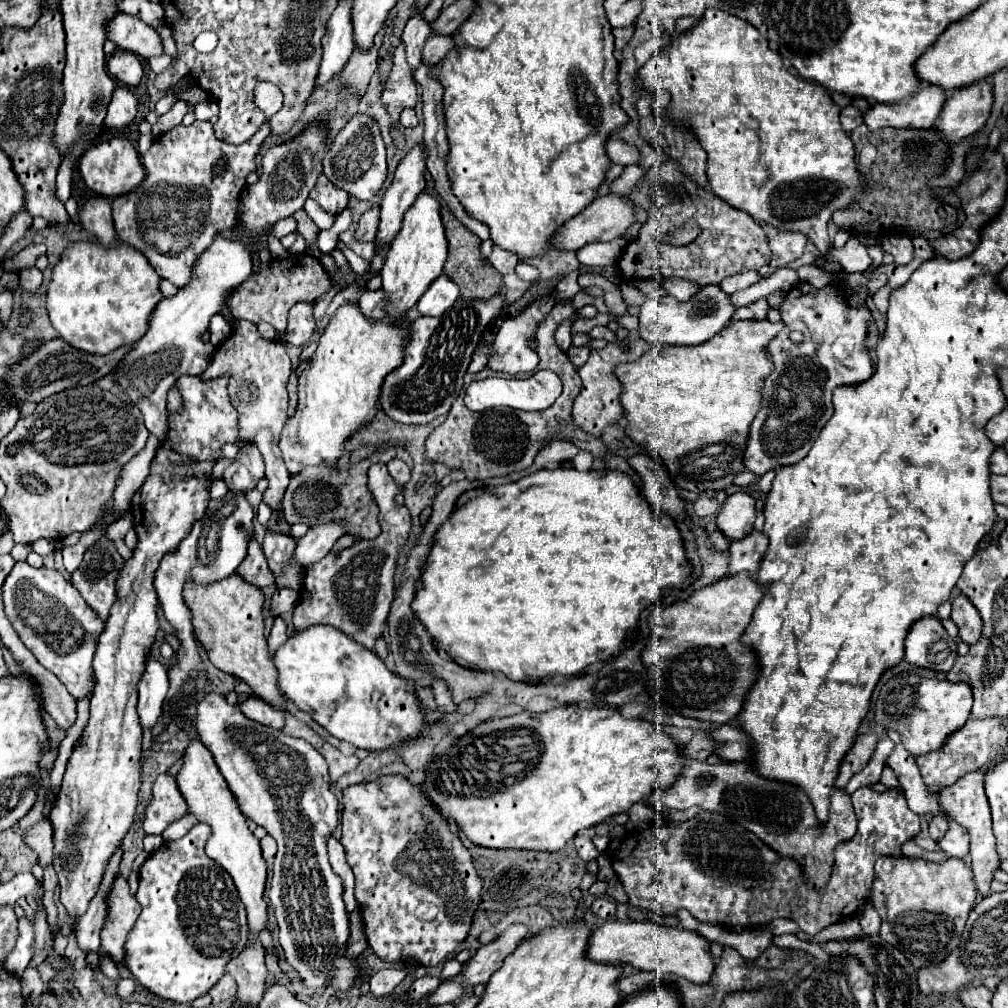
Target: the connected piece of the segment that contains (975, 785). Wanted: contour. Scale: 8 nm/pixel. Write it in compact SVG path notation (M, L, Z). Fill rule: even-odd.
M970 772L966 776L962 776L956 784L942 788L938 792L938 800L940 800L946 816L968 830L972 876L974 876L972 880L976 884L976 890L982 896L988 896L994 872L1000 868L1000 858L996 854L996 840L992 834L992 816L990 816L990 806L988 806L986 794L984 794L984 772Z

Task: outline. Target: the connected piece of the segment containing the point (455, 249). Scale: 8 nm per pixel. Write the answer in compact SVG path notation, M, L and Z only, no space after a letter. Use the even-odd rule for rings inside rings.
M426 172L426 192L430 196L434 196L440 204L440 216L442 216L442 224L444 224L444 232L446 232L446 240L448 240L448 260L444 264L444 274L460 288L460 296L462 298L478 298L478 300L486 300L490 296L494 296L500 286L502 286L502 276L498 274L498 270L494 266L490 266L490 262L480 254L480 240L478 236L474 236L448 208L448 204L438 196L438 192L434 190L434 182L432 176Z

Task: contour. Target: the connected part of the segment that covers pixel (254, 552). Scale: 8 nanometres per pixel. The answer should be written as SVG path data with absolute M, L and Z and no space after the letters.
M250 540L248 556L238 566L236 574L240 574L244 580L248 580L250 584L254 584L258 588L266 588L266 586L274 584L274 576L266 564L266 558L262 556L262 546L256 540Z

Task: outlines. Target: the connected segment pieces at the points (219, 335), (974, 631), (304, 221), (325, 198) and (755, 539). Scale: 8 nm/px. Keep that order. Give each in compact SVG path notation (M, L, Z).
M216 314L212 320L210 320L210 326L208 326L208 332L210 332L210 344L218 346L222 340L228 338L230 334L230 324L224 316Z
M962 594L952 602L952 614L950 618L958 626L958 636L966 644L974 644L978 640L978 634L982 634L982 618L978 616L978 610L970 600L966 600Z
M298 210L298 214L294 214L294 218L296 218L296 222L298 222L298 232L306 238L306 244L310 246L312 254L314 254L316 258L320 258L320 256L322 256L322 252L314 246L314 244L316 244L316 236L318 236L320 228L312 222L312 218L310 218L304 210Z
M322 174L318 176L316 186L310 190L310 198L316 200L330 214L340 214L348 204L346 192L342 192L340 188L334 188L334 184L330 184L330 180L326 180L326 176Z
M750 532L750 536L730 542L728 572L746 572L754 576L758 572L766 548L768 548L768 540L762 532Z

